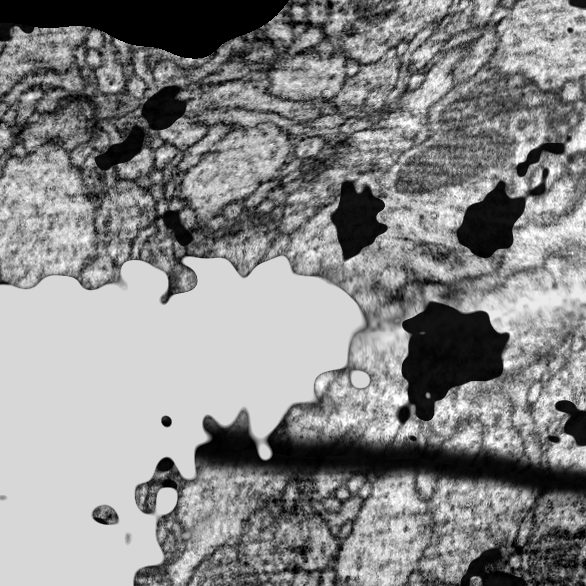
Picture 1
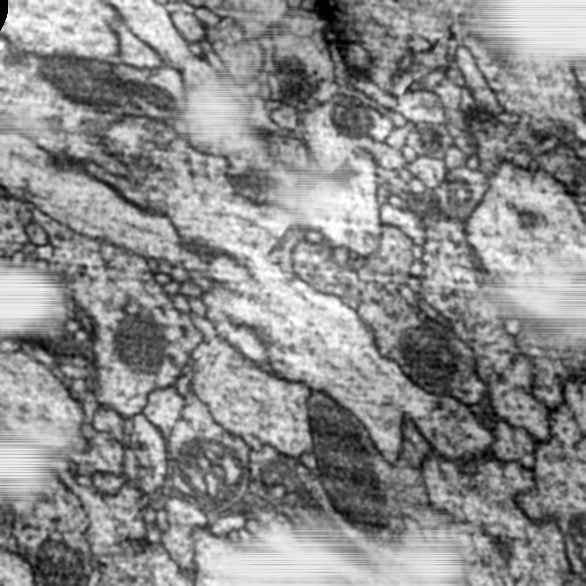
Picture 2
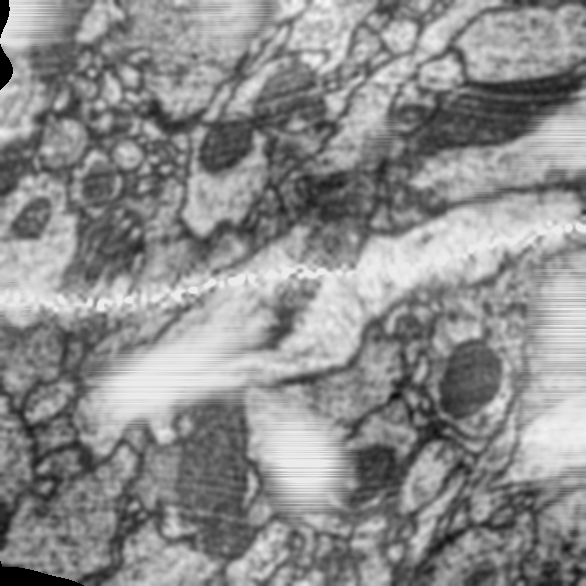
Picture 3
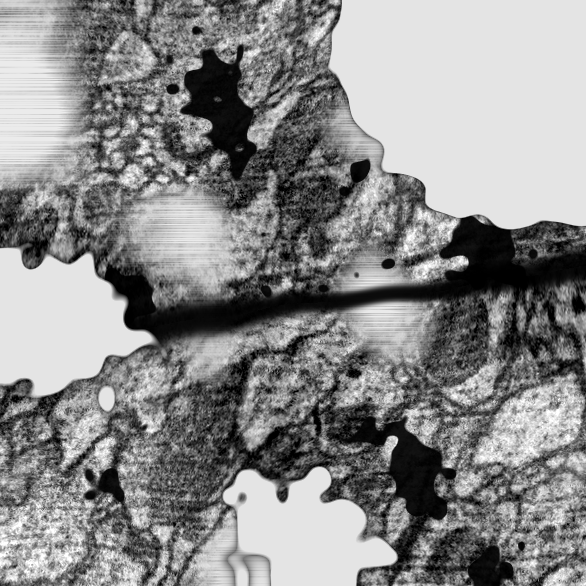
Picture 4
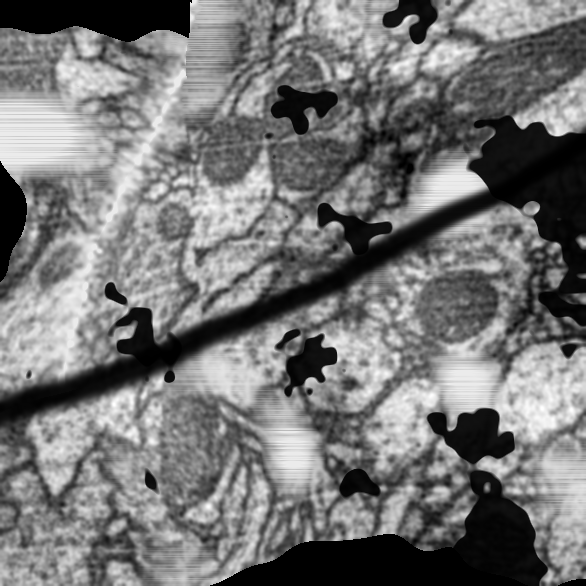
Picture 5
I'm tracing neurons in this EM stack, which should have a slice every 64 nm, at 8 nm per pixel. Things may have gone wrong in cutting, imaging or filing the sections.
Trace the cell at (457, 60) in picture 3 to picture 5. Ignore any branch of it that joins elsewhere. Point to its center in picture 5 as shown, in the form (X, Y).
(453, 54)

